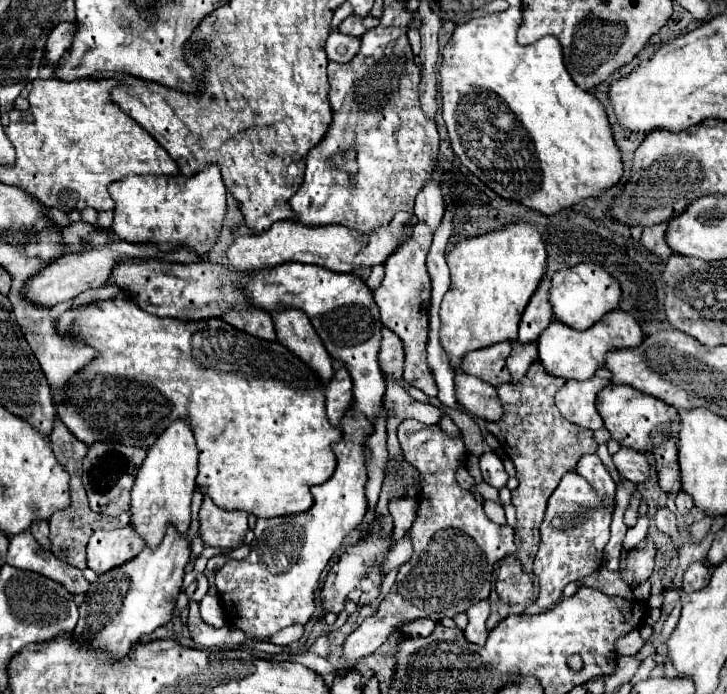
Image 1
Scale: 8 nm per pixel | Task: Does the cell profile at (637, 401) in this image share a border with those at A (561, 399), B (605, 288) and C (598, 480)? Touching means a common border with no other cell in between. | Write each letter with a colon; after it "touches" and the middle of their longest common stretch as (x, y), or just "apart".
A: touches (595, 404)
B: apart
C: apart

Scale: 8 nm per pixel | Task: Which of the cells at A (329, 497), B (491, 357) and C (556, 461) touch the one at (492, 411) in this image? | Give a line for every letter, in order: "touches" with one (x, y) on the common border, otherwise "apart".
A: apart
B: touches (477, 376)
C: touches (500, 404)

